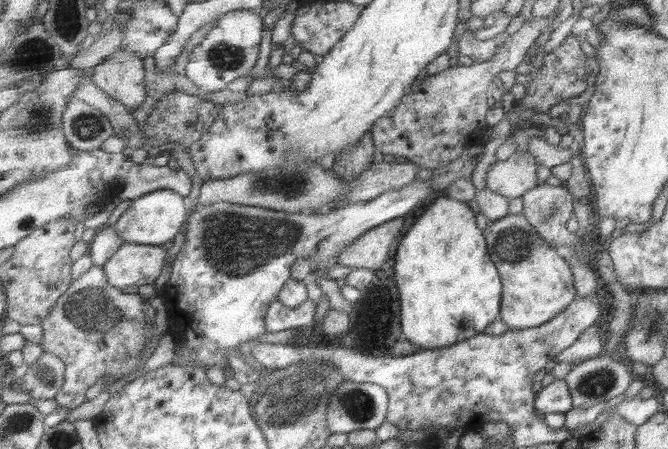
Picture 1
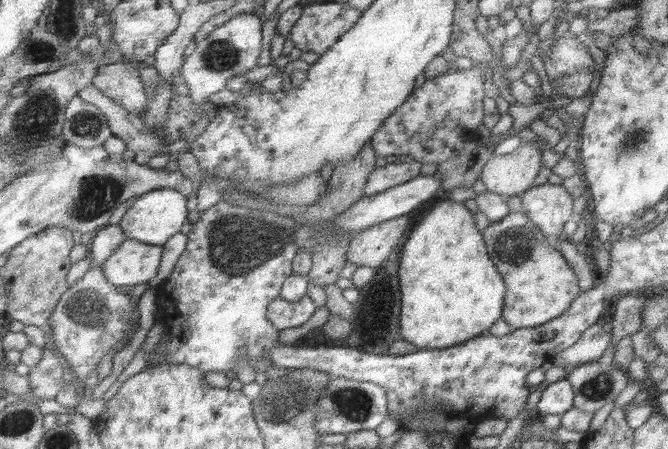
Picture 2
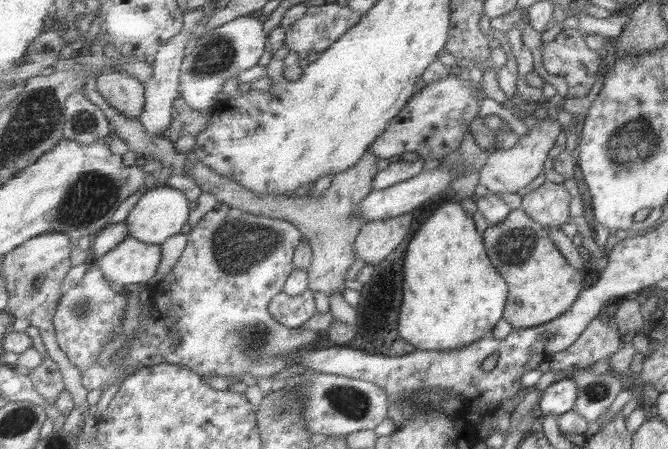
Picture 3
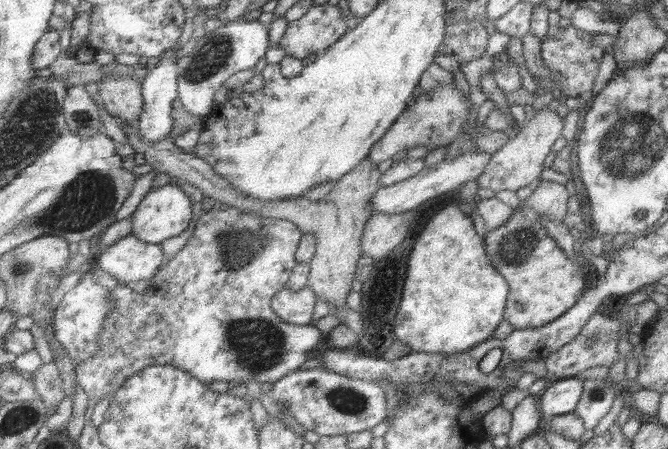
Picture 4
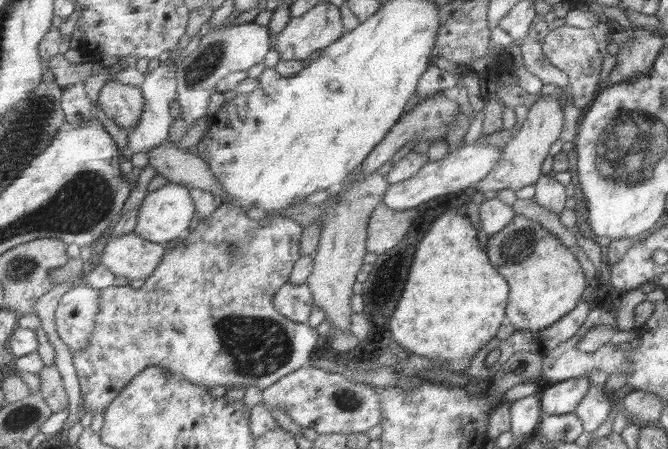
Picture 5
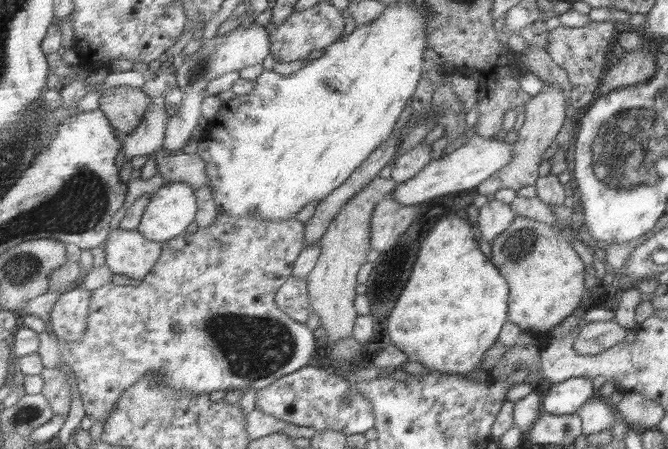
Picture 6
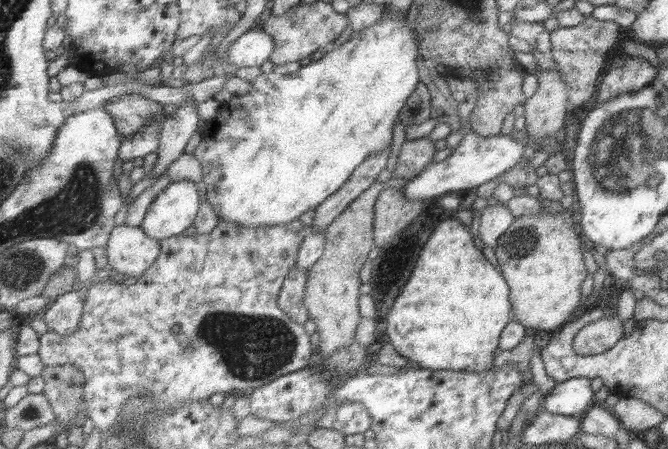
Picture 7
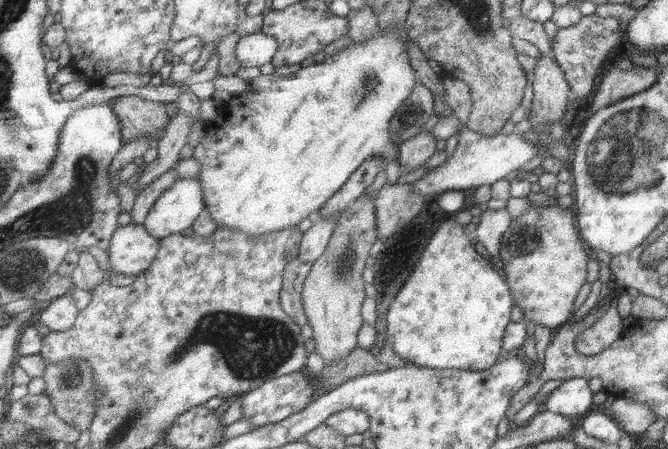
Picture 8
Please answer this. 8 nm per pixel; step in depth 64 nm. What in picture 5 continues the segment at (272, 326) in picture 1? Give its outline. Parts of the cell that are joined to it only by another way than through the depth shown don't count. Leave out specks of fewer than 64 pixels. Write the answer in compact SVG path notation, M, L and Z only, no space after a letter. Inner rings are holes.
M287 283L276 295L275 304L284 316L294 322L308 323L317 305L313 289L308 284Z

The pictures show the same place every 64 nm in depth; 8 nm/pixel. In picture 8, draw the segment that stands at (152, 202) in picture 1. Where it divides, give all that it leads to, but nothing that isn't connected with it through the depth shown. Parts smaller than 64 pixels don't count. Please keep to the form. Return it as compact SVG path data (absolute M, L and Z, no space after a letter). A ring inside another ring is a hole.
M180 179L156 202L145 225L159 239L168 238L194 228L206 208L205 188L201 180Z

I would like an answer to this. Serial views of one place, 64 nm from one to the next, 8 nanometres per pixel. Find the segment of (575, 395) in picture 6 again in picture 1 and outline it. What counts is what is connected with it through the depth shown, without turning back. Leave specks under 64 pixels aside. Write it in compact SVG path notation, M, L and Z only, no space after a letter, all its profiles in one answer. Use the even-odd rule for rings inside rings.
M556 379L544 388L538 389L537 410L541 416L557 412L565 414L573 410L573 395L565 379Z

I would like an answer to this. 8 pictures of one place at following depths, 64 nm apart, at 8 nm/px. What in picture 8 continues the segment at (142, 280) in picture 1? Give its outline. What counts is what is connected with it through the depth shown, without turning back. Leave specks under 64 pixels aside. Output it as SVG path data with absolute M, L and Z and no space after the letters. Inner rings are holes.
M131 222L129 225L118 227L108 254L111 266L116 272L138 278L154 265L160 251L161 239L154 236L145 224L137 225Z

